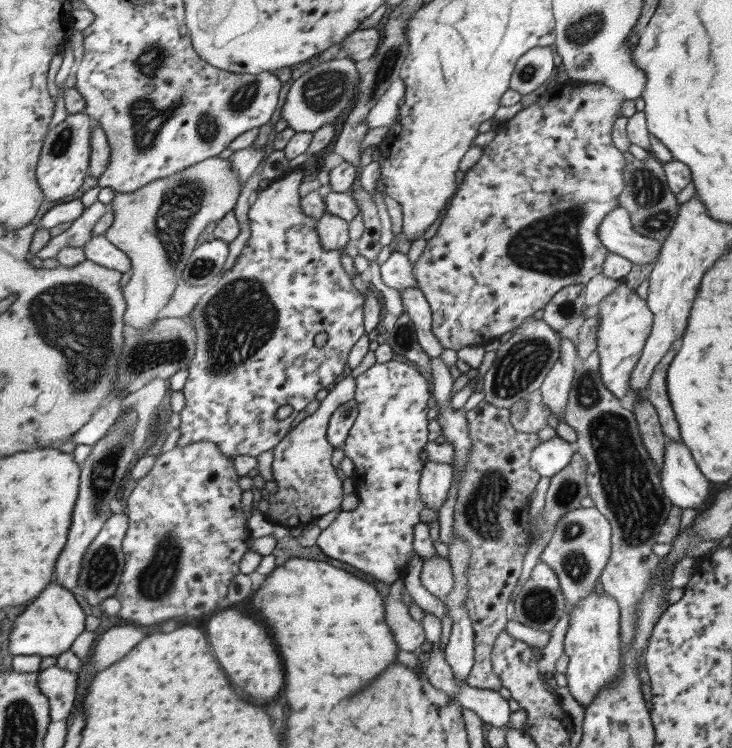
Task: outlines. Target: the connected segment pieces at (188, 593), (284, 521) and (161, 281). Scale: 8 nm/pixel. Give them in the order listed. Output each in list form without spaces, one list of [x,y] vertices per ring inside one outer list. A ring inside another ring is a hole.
[[[201,440],[188,444],[188,446],[175,447],[166,453],[161,453],[150,469],[150,472],[144,478],[137,480],[136,487],[128,496],[126,506],[128,508],[129,527],[123,538],[122,549],[125,555],[125,566],[121,576],[121,582],[118,589],[115,590],[114,598],[117,598],[122,604],[122,609],[117,614],[119,618],[138,622],[142,626],[152,626],[170,618],[200,618],[200,616],[212,616],[218,612],[218,606],[226,600],[230,582],[238,574],[239,563],[244,554],[250,548],[252,540],[248,531],[247,522],[242,515],[242,488],[238,485],[238,479],[241,476],[235,471],[233,457],[224,456],[217,444],[208,440]]]
[[[348,375],[332,385],[332,390],[310,416],[292,427],[286,436],[274,447],[272,463],[273,481],[276,492],[269,494],[269,507],[264,514],[270,521],[287,528],[304,526],[332,510],[341,510],[344,496],[343,481],[336,475],[331,456],[333,446],[327,439],[327,428],[332,413],[341,404],[355,398],[355,378]]]
[[[207,158],[134,192],[116,193],[108,205],[114,216],[105,237],[131,260],[132,276],[123,288],[126,301],[123,320],[132,328],[145,331],[160,319],[160,311],[182,281],[182,271],[199,244],[198,236],[209,224],[225,218],[235,208],[241,182],[231,163],[230,158]]]

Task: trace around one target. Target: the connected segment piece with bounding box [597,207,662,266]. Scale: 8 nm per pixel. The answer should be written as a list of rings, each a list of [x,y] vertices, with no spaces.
[[[624,208],[608,212],[597,228],[597,235],[610,253],[619,254],[633,264],[652,266],[659,257],[662,242],[638,234]]]

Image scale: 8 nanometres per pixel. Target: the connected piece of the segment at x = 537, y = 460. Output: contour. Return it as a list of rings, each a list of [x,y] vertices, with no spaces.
[[[556,435],[534,447],[529,463],[540,476],[551,478],[568,466],[574,454],[572,443]]]

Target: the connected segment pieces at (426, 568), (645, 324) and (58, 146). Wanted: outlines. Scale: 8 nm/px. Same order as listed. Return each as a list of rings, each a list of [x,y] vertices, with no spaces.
[[[437,552],[431,559],[422,560],[423,566],[420,574],[422,586],[439,598],[443,603],[452,591],[452,567],[447,559],[441,558]]]
[[[619,280],[613,292],[605,296],[593,309],[599,318],[597,324],[597,348],[600,355],[600,374],[605,387],[619,399],[629,391],[629,380],[642,356],[653,325],[653,312],[647,302],[637,295],[624,280]]]
[[[82,112],[68,115],[63,122],[48,132],[35,172],[37,183],[47,201],[62,200],[80,190],[84,178],[88,175],[93,126],[92,118]]]

